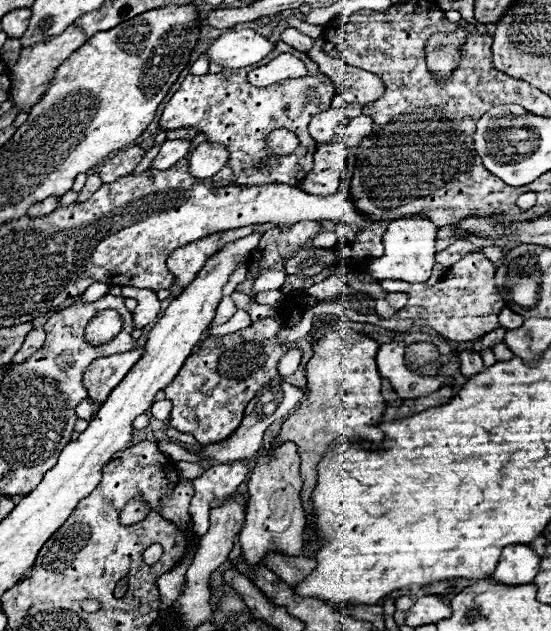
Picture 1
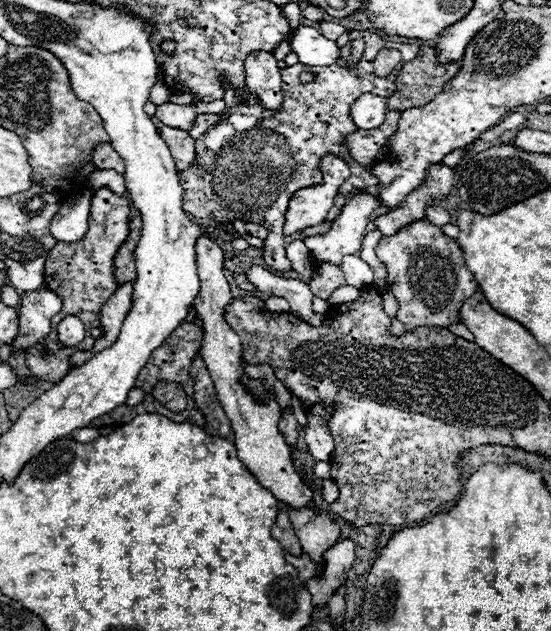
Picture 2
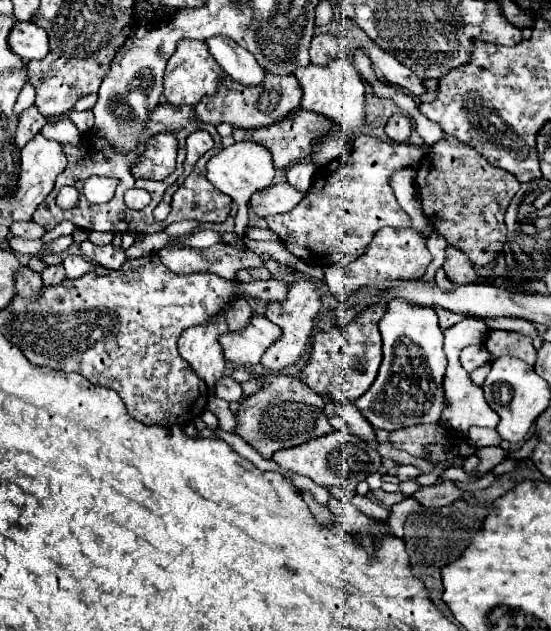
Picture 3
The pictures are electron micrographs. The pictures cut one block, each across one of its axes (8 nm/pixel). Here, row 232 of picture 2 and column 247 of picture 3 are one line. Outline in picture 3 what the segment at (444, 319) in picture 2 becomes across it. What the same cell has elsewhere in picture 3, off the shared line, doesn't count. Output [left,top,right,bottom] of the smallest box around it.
[234,374,334,460]

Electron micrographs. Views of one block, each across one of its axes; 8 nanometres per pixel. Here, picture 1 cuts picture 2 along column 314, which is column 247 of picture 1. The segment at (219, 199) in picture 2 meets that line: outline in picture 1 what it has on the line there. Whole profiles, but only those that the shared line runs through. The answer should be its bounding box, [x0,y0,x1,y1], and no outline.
[160,42,336,188]

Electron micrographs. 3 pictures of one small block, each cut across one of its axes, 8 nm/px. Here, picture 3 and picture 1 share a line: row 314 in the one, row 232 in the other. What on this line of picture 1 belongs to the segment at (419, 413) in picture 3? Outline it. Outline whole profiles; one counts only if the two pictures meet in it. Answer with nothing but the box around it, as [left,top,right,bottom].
[368,214,438,282]

